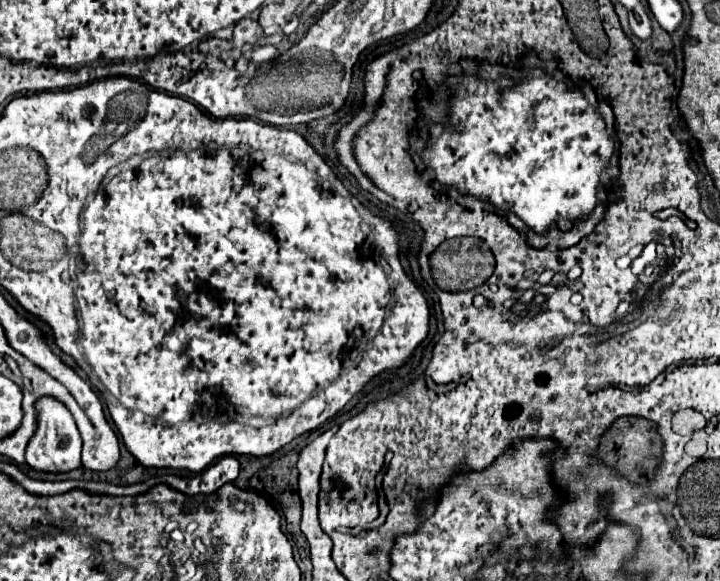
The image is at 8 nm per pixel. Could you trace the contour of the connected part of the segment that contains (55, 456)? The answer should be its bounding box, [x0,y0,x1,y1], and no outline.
[26,396,82,472]

